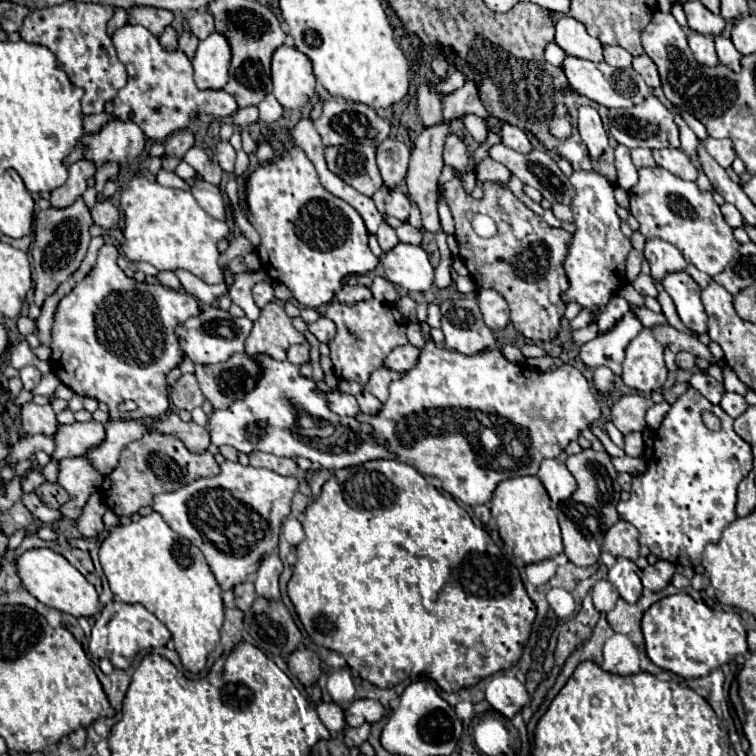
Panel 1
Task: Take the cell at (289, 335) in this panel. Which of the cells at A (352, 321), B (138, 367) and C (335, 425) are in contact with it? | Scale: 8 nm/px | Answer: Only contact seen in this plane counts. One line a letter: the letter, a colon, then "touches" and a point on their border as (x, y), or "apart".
A: apart
B: apart
C: touches (270, 357)

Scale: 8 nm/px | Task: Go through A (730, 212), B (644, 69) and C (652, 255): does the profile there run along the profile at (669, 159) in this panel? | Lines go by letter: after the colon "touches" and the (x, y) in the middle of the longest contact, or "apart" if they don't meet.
A: apart
B: apart
C: apart

